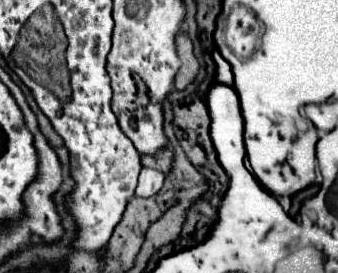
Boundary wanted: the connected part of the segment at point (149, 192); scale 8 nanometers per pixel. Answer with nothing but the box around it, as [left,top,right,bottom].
[135,167,165,198]

